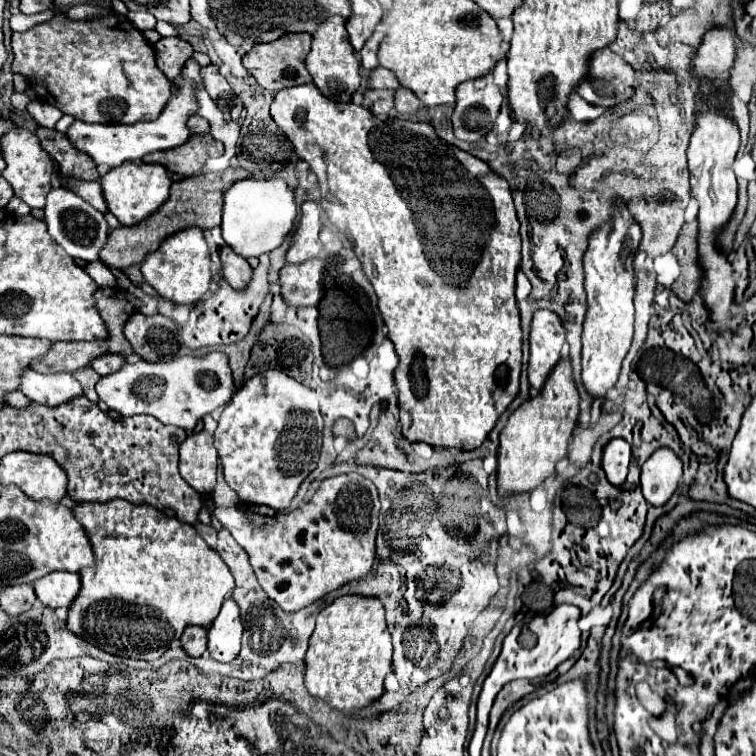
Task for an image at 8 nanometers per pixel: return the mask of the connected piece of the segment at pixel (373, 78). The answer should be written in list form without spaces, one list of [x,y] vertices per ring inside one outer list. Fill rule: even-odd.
[[[377,66],[369,72],[369,88],[391,88],[391,90],[397,90],[399,88],[399,82],[393,78],[393,74],[383,68],[383,66]]]

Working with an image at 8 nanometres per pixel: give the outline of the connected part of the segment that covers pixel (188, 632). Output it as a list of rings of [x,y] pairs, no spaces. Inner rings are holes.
[[[187,626],[181,636],[181,646],[189,656],[201,656],[207,650],[207,628],[205,626]]]

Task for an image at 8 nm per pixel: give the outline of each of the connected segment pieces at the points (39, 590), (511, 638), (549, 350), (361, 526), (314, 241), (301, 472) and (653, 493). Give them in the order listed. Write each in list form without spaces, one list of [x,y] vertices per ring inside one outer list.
[[[53,572],[33,584],[35,596],[49,608],[69,606],[77,596],[81,586],[79,574],[73,572]]]
[[[559,604],[549,614],[537,614],[529,622],[519,622],[519,624],[515,624],[511,628],[511,632],[503,640],[503,648],[501,648],[499,658],[495,660],[489,676],[483,682],[483,690],[481,690],[479,702],[477,702],[477,724],[475,724],[473,738],[469,742],[469,754],[481,754],[483,738],[487,734],[489,710],[493,706],[493,700],[495,700],[497,692],[507,682],[517,680],[517,678],[541,678],[541,676],[547,676],[563,660],[567,660],[573,650],[579,648],[579,642],[581,642],[581,630],[577,626],[579,616],[581,616],[579,608],[575,608],[571,604]]]
[[[537,310],[531,320],[529,334],[529,382],[541,390],[545,378],[561,358],[565,344],[565,328],[551,310]]]
[[[357,472],[321,482],[309,502],[291,512],[261,516],[241,508],[215,508],[217,520],[249,554],[261,588],[285,612],[297,612],[349,580],[365,576],[375,558],[379,496],[371,480]]]
[[[303,202],[301,220],[293,234],[293,244],[287,250],[289,264],[301,264],[321,256],[321,242],[319,242],[321,226],[323,224],[321,224],[319,206],[315,202]]]
[[[265,370],[261,374],[255,374],[233,394],[215,430],[215,448],[219,452],[219,460],[225,472],[225,482],[237,492],[241,502],[265,504],[275,510],[287,508],[297,494],[299,484],[317,466],[321,432],[323,418],[319,412],[319,400],[311,388],[303,386],[281,370]]]
[[[667,446],[657,448],[655,454],[641,468],[641,490],[649,504],[663,506],[677,490],[683,474],[681,458]]]

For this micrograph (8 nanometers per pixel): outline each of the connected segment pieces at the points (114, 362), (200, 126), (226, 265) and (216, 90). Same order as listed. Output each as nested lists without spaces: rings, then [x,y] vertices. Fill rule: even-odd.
[[[101,354],[99,358],[95,358],[95,360],[91,362],[91,368],[93,368],[97,374],[105,376],[105,374],[111,374],[113,370],[121,368],[121,362],[125,362],[125,358],[123,358],[121,354]]]
[[[189,116],[187,128],[191,130],[191,134],[203,134],[203,132],[209,132],[209,124],[207,124],[207,120],[203,120],[201,116]]]
[[[231,246],[221,248],[221,262],[223,262],[223,276],[233,288],[247,286],[251,276],[251,266],[245,258],[233,252]]]
[[[209,64],[205,68],[201,68],[201,78],[205,84],[205,90],[209,92],[209,96],[213,98],[213,102],[217,104],[217,108],[223,114],[229,114],[231,108],[235,106],[235,94],[229,86],[229,82],[219,74],[219,68]]]

